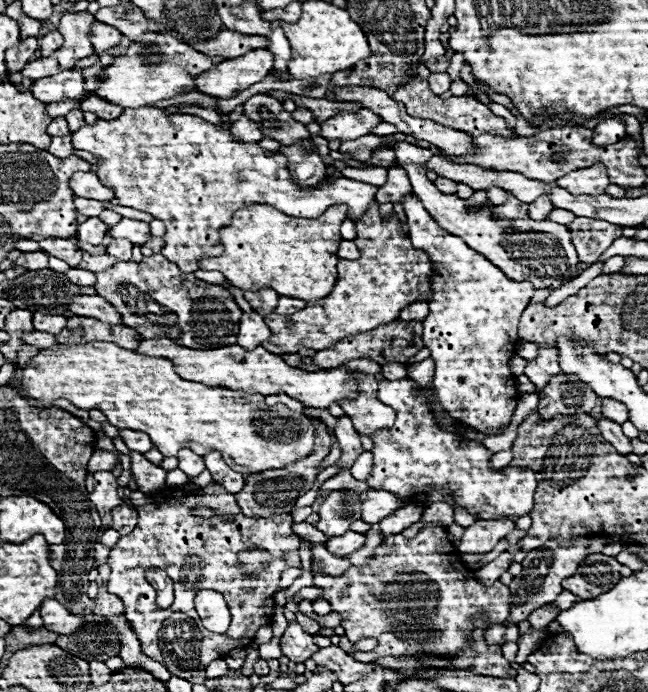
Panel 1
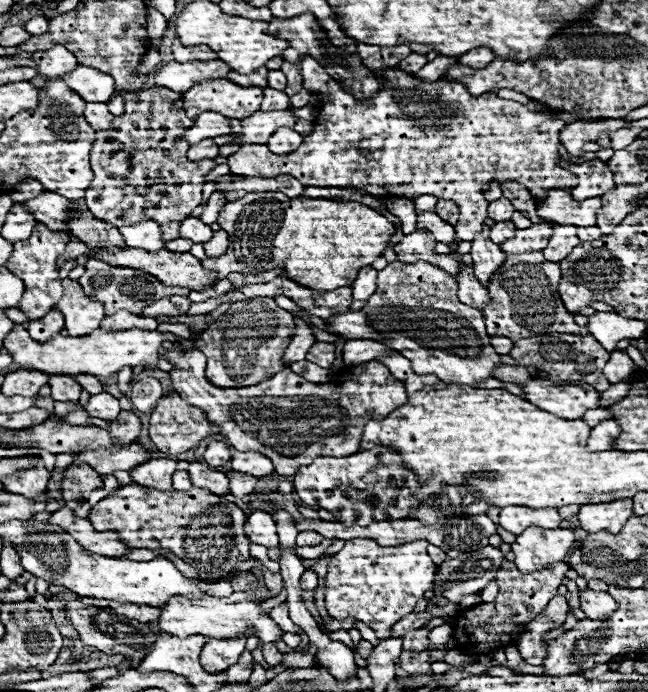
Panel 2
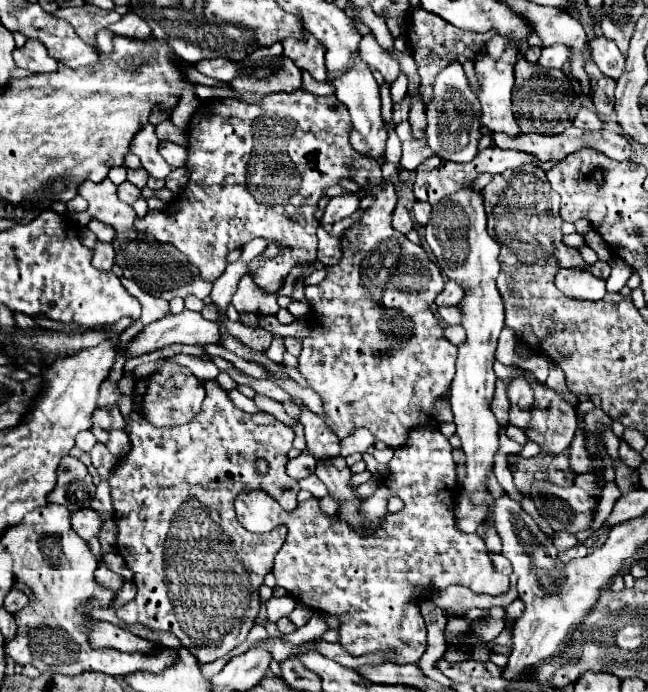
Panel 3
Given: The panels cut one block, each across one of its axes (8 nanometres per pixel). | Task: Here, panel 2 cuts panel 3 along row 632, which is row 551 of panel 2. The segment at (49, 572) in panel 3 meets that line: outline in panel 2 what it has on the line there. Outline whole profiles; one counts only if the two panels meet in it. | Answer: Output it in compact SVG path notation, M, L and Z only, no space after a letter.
M50 534L48 538L30 538L26 544L14 546L20 554L22 566L46 580L48 584L64 586L72 590L78 596L90 596L90 598L102 598L102 600L118 600L128 604L148 604L148 606L164 606L168 598L172 596L188 596L188 598L202 598L206 596L192 578L184 576L168 558L154 558L148 562L136 562L128 558L108 558L98 556L88 550L84 550L70 534Z

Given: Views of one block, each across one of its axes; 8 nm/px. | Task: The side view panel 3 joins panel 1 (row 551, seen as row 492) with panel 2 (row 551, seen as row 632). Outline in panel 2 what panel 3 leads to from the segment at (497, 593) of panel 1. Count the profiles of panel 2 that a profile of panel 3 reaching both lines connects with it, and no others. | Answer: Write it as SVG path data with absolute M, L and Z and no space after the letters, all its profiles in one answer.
M370 538L348 540L346 546L338 554L330 556L330 560L328 560L328 574L326 574L326 608L328 608L328 614L336 620L356 618L356 620L368 624L380 640L390 638L392 626L414 610L416 602L420 598L424 598L426 590L434 588L436 564L426 554L426 546L428 546L428 542L424 542L424 540L414 540L414 542L398 544L398 546L378 546Z

